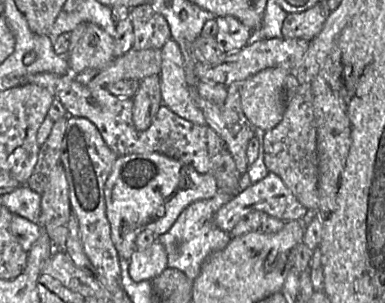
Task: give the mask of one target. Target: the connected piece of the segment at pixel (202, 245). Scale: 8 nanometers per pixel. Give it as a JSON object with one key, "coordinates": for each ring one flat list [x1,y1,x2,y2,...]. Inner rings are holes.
{"coordinates":[[218,190,212,198,191,203,180,213,170,229,157,237,157,240,165,247,168,268,181,270,189,278,195,279,208,255,228,245,232,238,231,234,217,227,213,218,215,213,233,196]]}

